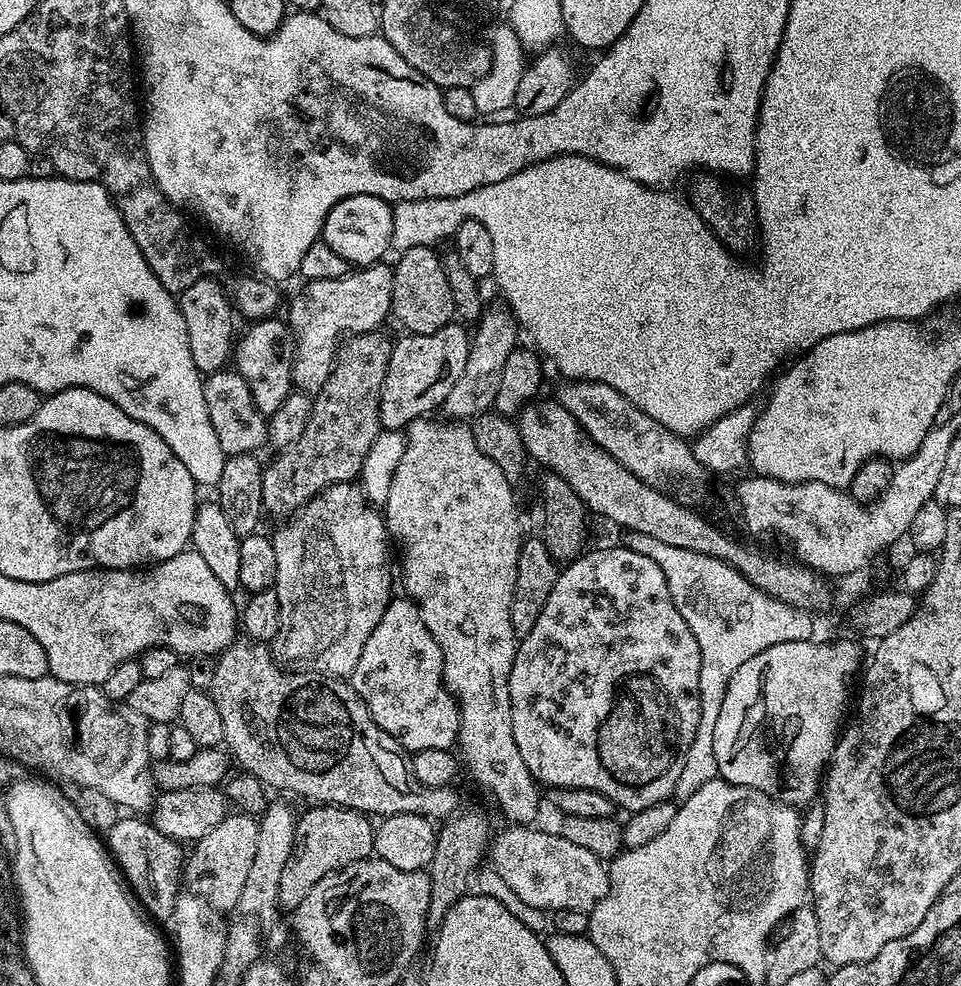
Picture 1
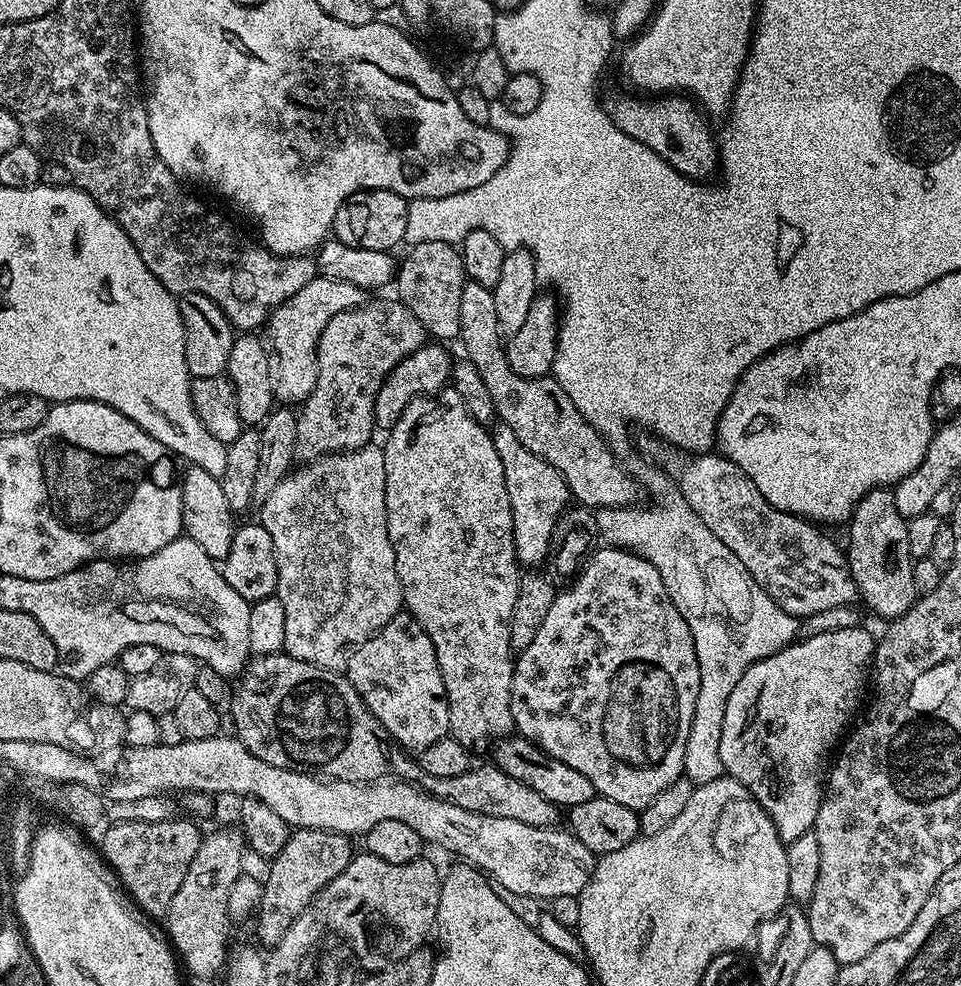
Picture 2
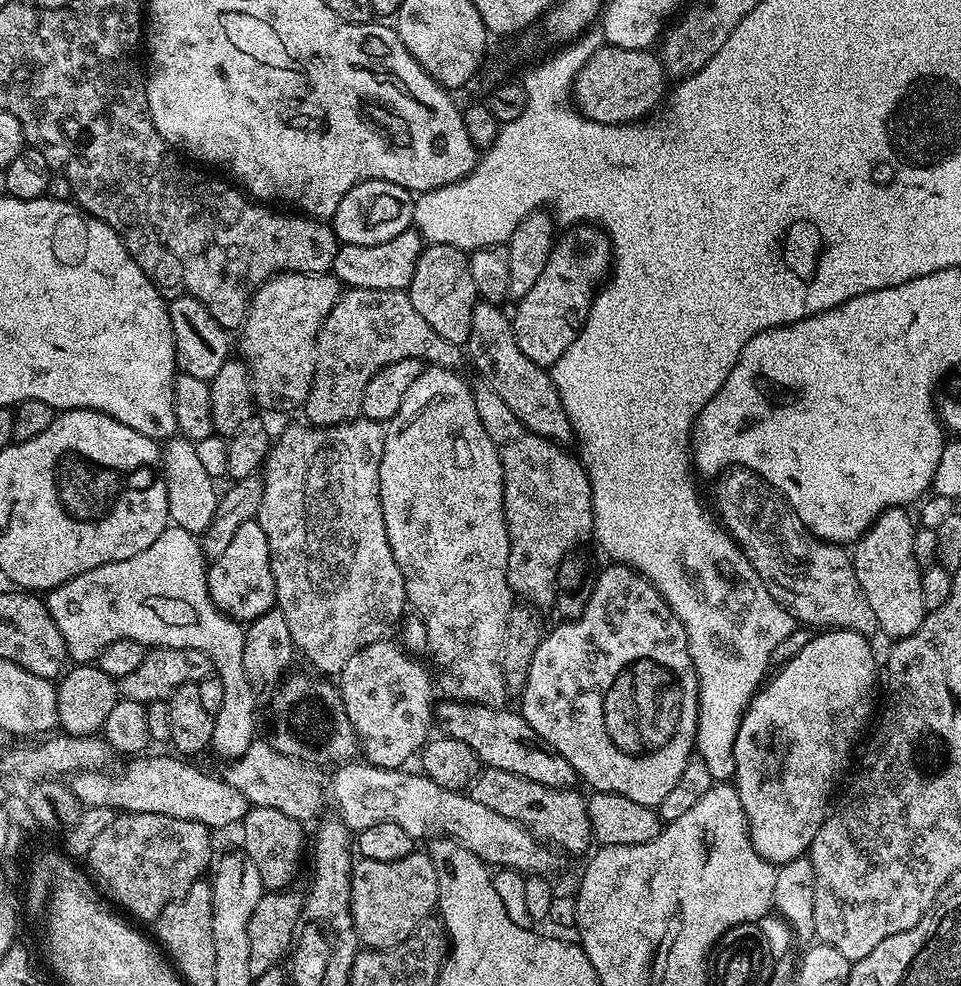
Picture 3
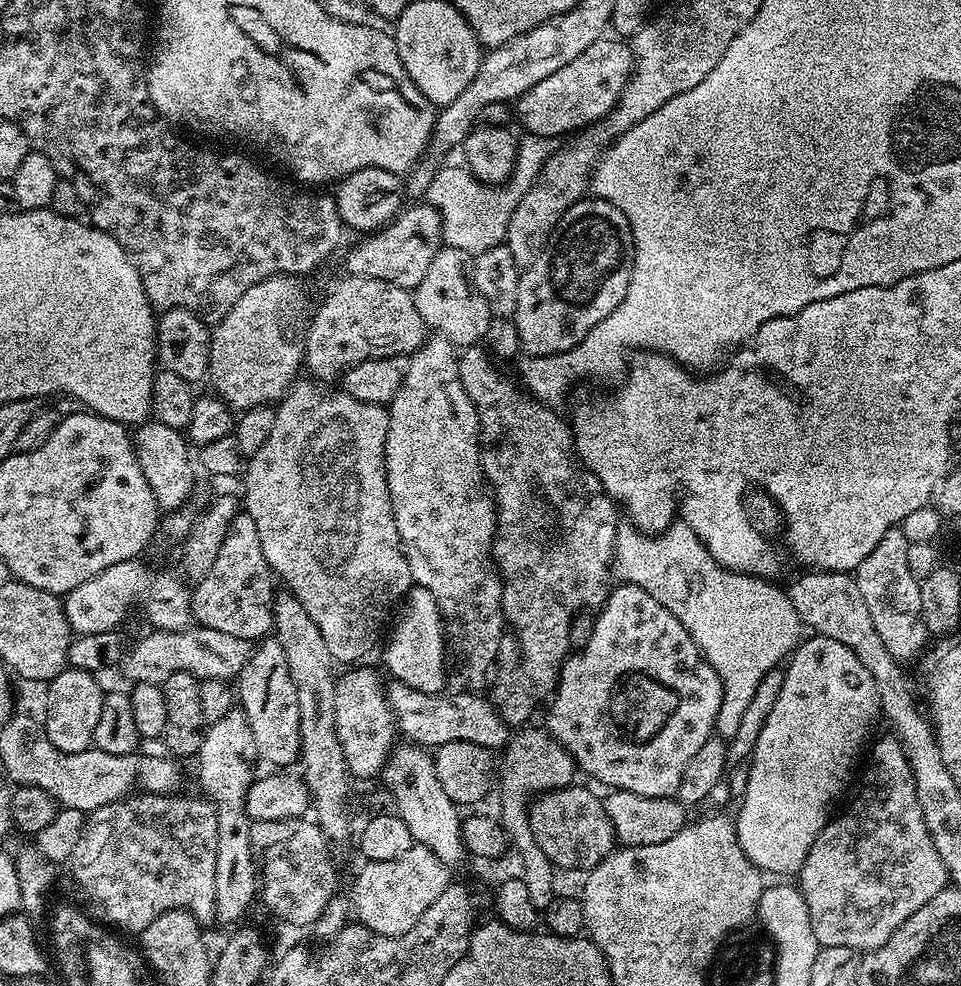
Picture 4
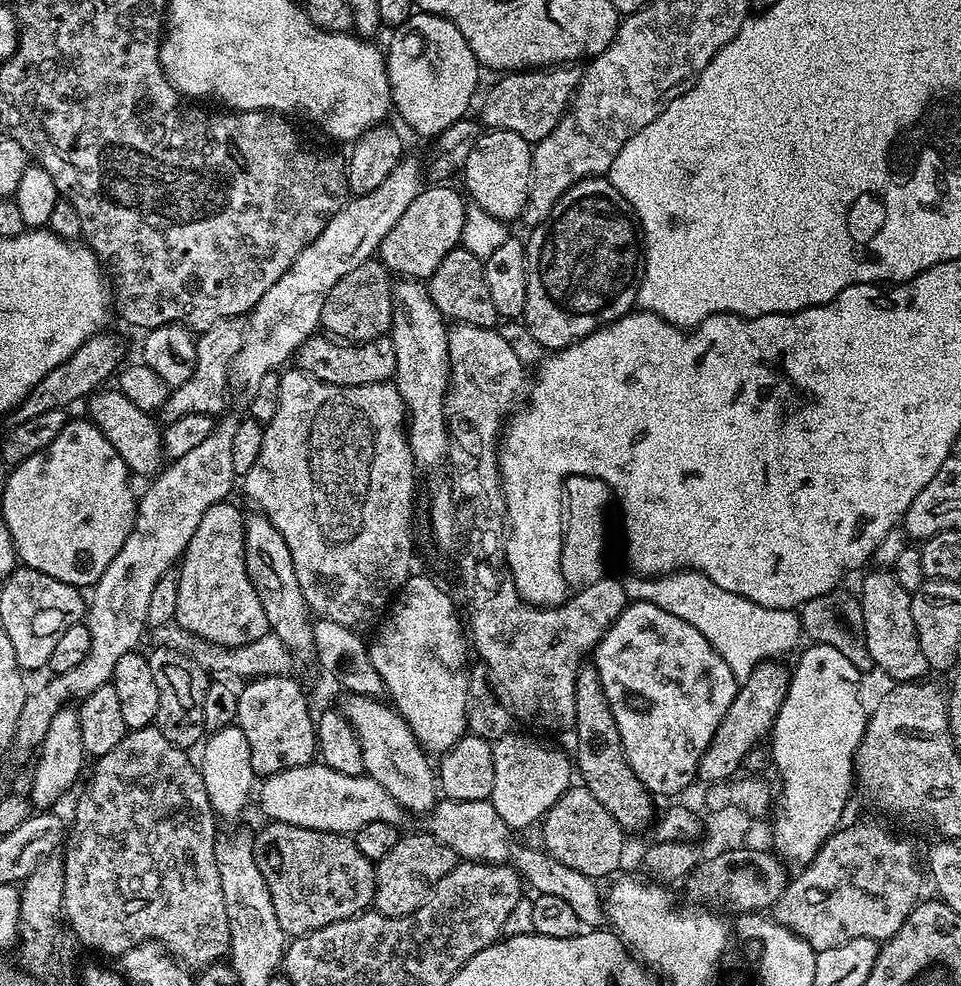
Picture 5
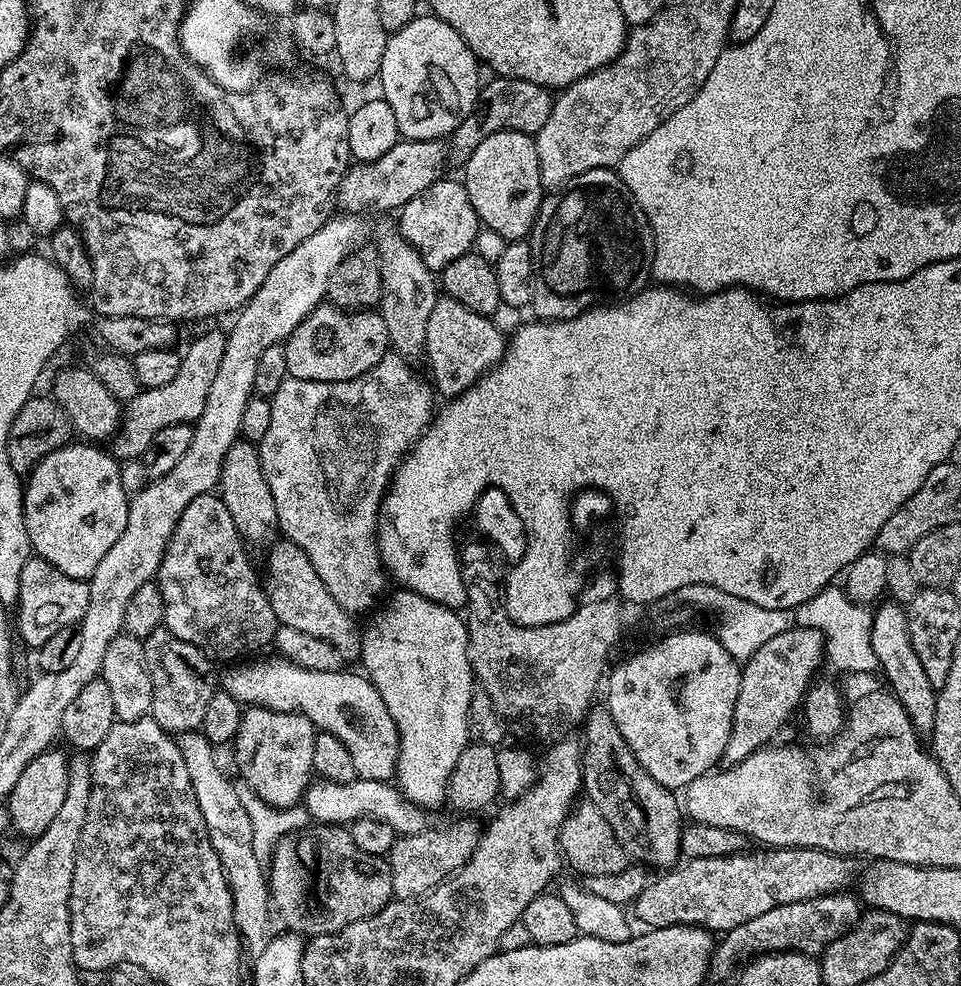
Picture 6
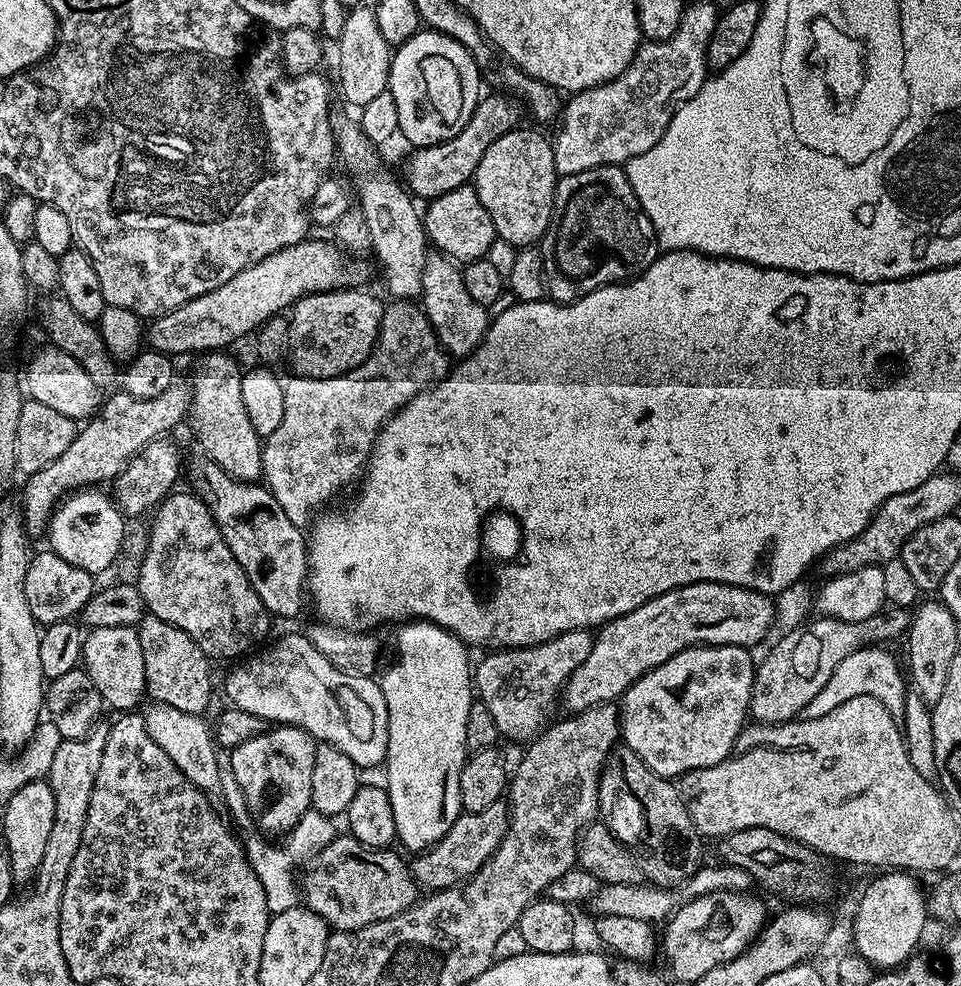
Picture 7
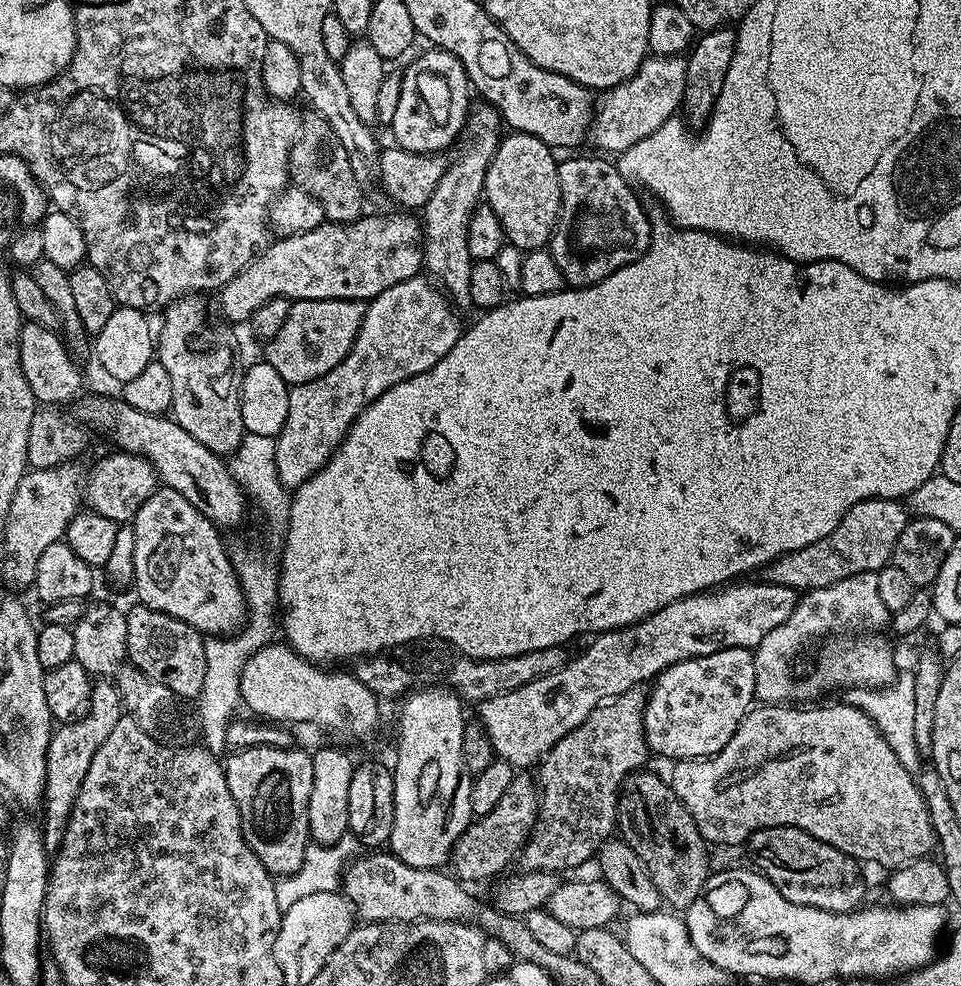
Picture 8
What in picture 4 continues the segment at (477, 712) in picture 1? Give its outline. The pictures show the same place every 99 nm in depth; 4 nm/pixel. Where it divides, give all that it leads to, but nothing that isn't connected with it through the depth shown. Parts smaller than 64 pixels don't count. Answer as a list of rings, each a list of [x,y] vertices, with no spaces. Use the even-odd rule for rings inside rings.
[[[433,335],[425,339],[417,352],[411,353],[406,378],[388,408],[384,469],[400,548],[410,566],[410,574],[417,585],[434,596],[443,621],[447,655],[452,664],[456,663],[461,678],[468,683],[465,685],[472,690],[483,686],[500,652],[500,631],[506,628],[500,607],[502,584],[492,554],[497,507],[486,491],[480,446],[478,414],[462,386],[454,345],[444,336]]]

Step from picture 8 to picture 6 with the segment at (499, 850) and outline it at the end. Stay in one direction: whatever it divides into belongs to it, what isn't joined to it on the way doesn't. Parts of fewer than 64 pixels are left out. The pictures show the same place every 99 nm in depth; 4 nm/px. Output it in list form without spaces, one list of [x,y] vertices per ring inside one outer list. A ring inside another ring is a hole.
[[[460,818],[457,824],[449,828],[429,826],[425,832],[397,838],[386,857],[388,872],[392,875],[392,895],[397,900],[417,900],[433,888],[444,883],[474,854],[480,841],[481,825],[476,825],[472,818]]]

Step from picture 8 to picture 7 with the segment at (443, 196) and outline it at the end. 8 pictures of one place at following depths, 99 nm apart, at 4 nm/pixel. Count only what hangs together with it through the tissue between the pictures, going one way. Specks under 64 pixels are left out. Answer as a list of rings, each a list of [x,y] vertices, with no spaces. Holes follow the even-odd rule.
[[[439,250],[429,251],[424,259],[422,290],[418,300],[425,318],[434,330],[436,341],[449,357],[463,358],[470,355],[488,333],[489,309],[483,304],[474,302],[474,298],[470,298],[470,293],[466,291],[461,265]]]

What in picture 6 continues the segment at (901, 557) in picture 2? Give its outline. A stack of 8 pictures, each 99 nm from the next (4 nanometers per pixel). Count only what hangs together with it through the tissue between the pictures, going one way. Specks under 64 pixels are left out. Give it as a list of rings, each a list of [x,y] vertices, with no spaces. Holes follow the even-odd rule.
[[[895,602],[887,603],[881,603],[872,613],[873,629],[870,639],[879,664],[879,671],[884,680],[888,679],[887,687],[892,695],[898,698],[898,702],[902,702],[902,706],[917,732],[930,734],[934,730],[938,690],[932,685],[930,678],[926,678],[926,670],[923,669],[918,654],[914,654],[914,646],[910,642],[910,626],[905,605]]]

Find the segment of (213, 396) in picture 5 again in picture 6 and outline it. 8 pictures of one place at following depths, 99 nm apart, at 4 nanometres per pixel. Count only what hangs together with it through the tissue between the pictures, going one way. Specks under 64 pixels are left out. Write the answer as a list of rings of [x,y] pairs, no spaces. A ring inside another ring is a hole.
[[[223,331],[198,337],[188,349],[183,349],[178,374],[174,374],[171,382],[166,382],[166,386],[145,388],[133,400],[127,401],[122,408],[120,431],[110,444],[112,455],[124,462],[135,456],[136,459],[143,457],[158,430],[166,430],[166,426],[175,424],[195,425],[202,410],[206,410],[206,394],[210,394],[214,374],[218,374],[218,362],[222,362],[222,350],[226,350],[227,341]]]

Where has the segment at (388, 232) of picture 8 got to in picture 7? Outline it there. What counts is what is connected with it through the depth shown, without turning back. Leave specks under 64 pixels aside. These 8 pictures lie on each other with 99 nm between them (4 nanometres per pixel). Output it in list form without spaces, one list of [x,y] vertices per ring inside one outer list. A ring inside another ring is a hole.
[[[305,238],[300,244],[295,244],[289,248],[278,250],[262,262],[251,264],[246,270],[234,274],[230,282],[222,282],[218,290],[210,290],[210,294],[202,294],[174,310],[165,312],[162,316],[157,316],[151,321],[152,324],[146,328],[146,344],[151,351],[163,352],[173,358],[184,356],[187,352],[195,354],[207,354],[217,350],[227,349],[227,344],[232,344],[235,340],[240,340],[244,335],[255,333],[261,324],[264,324],[271,316],[283,313],[291,309],[297,300],[307,296],[310,292],[337,292],[340,288],[363,289],[364,284],[372,276],[372,268],[364,258],[348,258],[343,264],[340,261],[341,249],[335,248],[332,244],[327,244],[324,240],[312,240]]]

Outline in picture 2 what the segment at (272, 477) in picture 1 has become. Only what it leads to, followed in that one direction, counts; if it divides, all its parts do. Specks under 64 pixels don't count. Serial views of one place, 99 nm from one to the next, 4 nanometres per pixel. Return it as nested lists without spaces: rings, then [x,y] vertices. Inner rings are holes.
[[[369,299],[354,308],[342,310],[342,314],[334,314],[334,318],[326,322],[326,330],[322,330],[322,338],[316,351],[318,382],[314,382],[314,390],[310,390],[296,418],[296,455],[301,461],[311,462],[317,456],[352,452],[373,439],[372,432],[377,431],[374,398],[378,398],[382,382],[390,374],[390,370],[394,370],[394,366],[402,362],[402,358],[406,358],[411,352],[417,352],[426,342],[422,322],[418,322],[418,318],[414,318],[412,311],[401,304],[399,299],[391,299]]]

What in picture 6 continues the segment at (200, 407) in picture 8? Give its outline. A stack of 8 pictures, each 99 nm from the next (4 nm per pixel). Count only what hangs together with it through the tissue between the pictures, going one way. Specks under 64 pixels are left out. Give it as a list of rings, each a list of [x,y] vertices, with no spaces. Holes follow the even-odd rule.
[[[237,442],[230,446],[220,475],[218,495],[222,502],[226,502],[226,510],[230,510],[230,518],[234,518],[238,534],[249,545],[260,544],[268,539],[271,541],[277,535],[274,494],[270,494],[270,486],[266,486],[266,478],[260,469],[260,453],[255,443]]]

